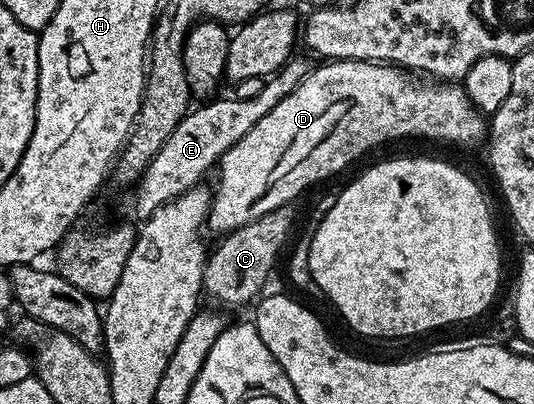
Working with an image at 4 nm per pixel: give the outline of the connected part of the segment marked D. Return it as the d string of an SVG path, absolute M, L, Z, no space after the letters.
M330 60L321 65L321 68L313 67L309 71L308 77L297 88L290 90L290 94L286 94L286 98L282 98L282 102L278 102L278 106L274 106L274 110L270 110L270 114L266 114L266 118L262 118L262 122L258 122L258 126L254 126L250 130L250 134L246 134L246 138L242 138L234 146L230 146L230 150L226 150L226 154L218 165L220 177L216 180L216 188L214 187L212 192L212 205L208 211L206 228L209 233L211 231L220 232L219 234L230 233L235 228L241 228L262 218L262 214L270 214L270 210L291 205L293 203L291 200L299 192L304 192L311 184L316 184L319 180L324 180L327 176L342 171L347 164L354 163L359 156L366 155L371 148L376 148L379 144L386 143L387 140L404 140L407 136L421 136L424 140L445 140L448 144L472 144L475 140L482 139L481 141L483 141L485 139L485 117L473 106L459 83L425 82L423 79L409 74L403 68L391 64L375 64L373 60Z

